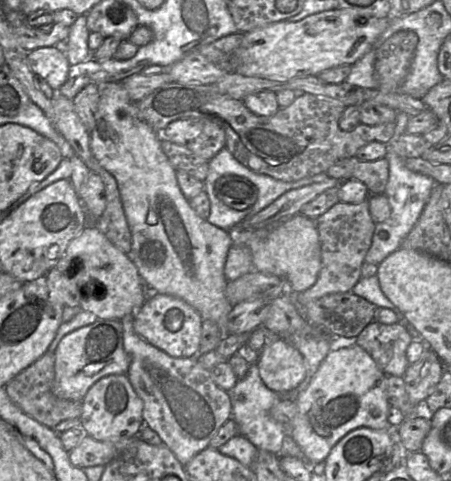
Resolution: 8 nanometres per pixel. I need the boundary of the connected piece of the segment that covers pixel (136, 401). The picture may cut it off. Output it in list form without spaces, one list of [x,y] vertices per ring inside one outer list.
[[[127,374],[105,376],[91,386],[82,400],[81,425],[89,436],[98,441],[136,439],[144,422],[143,407],[143,401]]]

